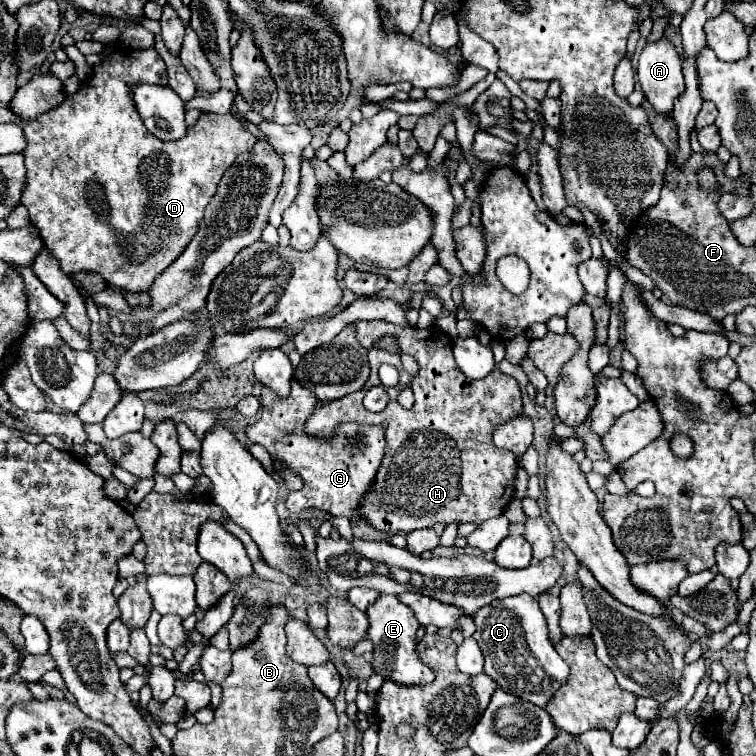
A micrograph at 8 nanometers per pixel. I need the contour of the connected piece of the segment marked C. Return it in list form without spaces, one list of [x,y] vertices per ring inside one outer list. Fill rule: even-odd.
[[[510,596],[494,600],[474,614],[474,640],[482,648],[486,666],[484,672],[506,692],[532,702],[540,708],[556,696],[564,680],[570,676],[568,664],[558,656],[552,642],[548,640],[546,620],[538,606],[538,600],[530,596]]]

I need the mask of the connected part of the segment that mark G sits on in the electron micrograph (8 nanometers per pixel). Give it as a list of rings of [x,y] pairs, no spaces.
[[[292,380],[292,392],[288,400],[280,400],[272,390],[264,388],[260,418],[254,424],[248,424],[244,428],[250,442],[260,444],[268,450],[272,460],[282,462],[288,470],[298,474],[304,482],[300,490],[290,493],[286,500],[289,511],[299,514],[307,508],[320,508],[326,510],[332,516],[348,516],[358,518],[358,502],[364,496],[364,492],[370,488],[380,460],[382,452],[386,448],[384,442],[384,428],[374,426],[360,426],[360,424],[342,424],[338,436],[332,442],[316,440],[306,436],[304,422],[308,414],[316,406],[316,396],[308,392],[308,388],[302,388],[296,380]]]

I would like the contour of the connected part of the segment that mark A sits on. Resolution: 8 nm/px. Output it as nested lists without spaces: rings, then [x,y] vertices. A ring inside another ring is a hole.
[[[664,36],[656,42],[646,42],[636,74],[646,100],[660,114],[668,114],[672,102],[684,92],[680,54]]]

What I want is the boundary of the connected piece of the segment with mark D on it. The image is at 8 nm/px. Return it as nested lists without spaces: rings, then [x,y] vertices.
[[[118,48],[104,64],[94,66],[94,74],[82,82],[82,86],[76,94],[66,96],[60,106],[42,114],[38,120],[30,120],[24,124],[24,136],[28,142],[28,146],[24,150],[28,182],[26,182],[26,190],[22,192],[22,204],[28,208],[30,224],[36,226],[36,230],[40,232],[40,238],[44,240],[44,246],[48,246],[48,250],[52,250],[52,254],[60,260],[60,266],[66,274],[72,274],[76,270],[92,270],[92,272],[102,274],[102,278],[112,286],[132,290],[132,292],[148,292],[148,288],[152,288],[152,280],[156,280],[156,276],[160,276],[160,272],[164,272],[164,268],[168,268],[172,264],[172,260],[176,260],[176,256],[180,256],[180,252],[184,252],[184,248],[190,244],[190,240],[196,234],[196,228],[204,216],[204,208],[206,208],[208,200],[216,194],[220,176],[236,160],[236,156],[244,154],[248,148],[252,148],[256,144],[256,138],[250,132],[246,132],[232,114],[224,114],[224,116],[202,114],[200,120],[188,128],[186,136],[176,142],[162,142],[156,136],[148,134],[146,126],[142,124],[142,120],[138,116],[138,110],[134,106],[134,100],[132,100],[128,88],[132,84],[140,84],[140,82],[160,84],[162,74],[166,74],[166,66],[154,48],[148,48],[148,50]]]

